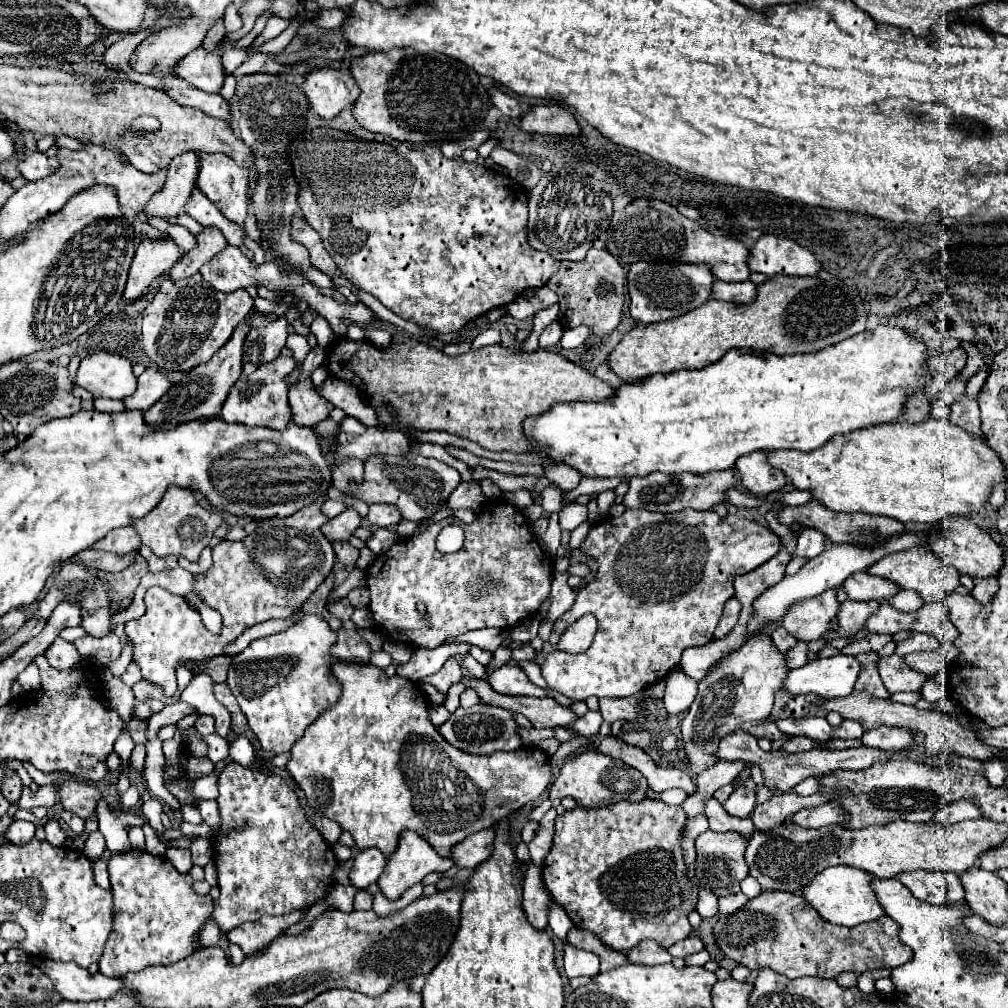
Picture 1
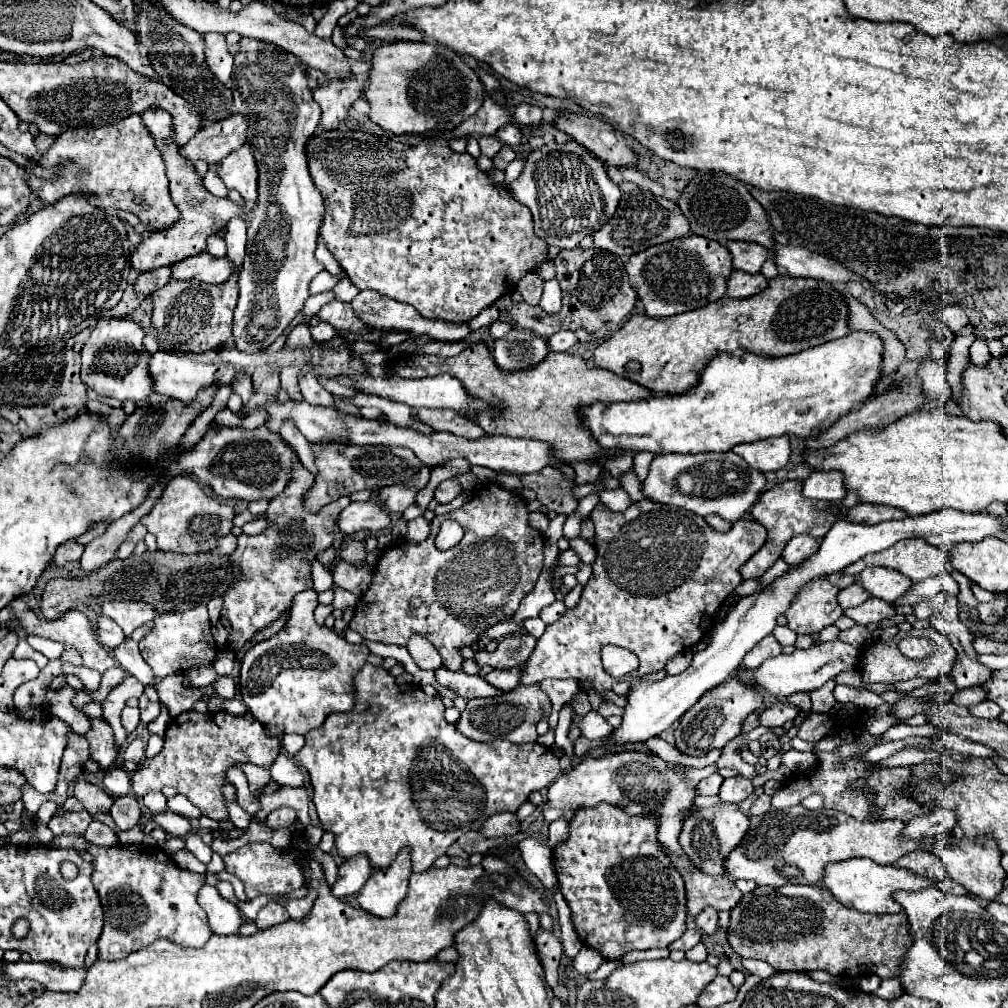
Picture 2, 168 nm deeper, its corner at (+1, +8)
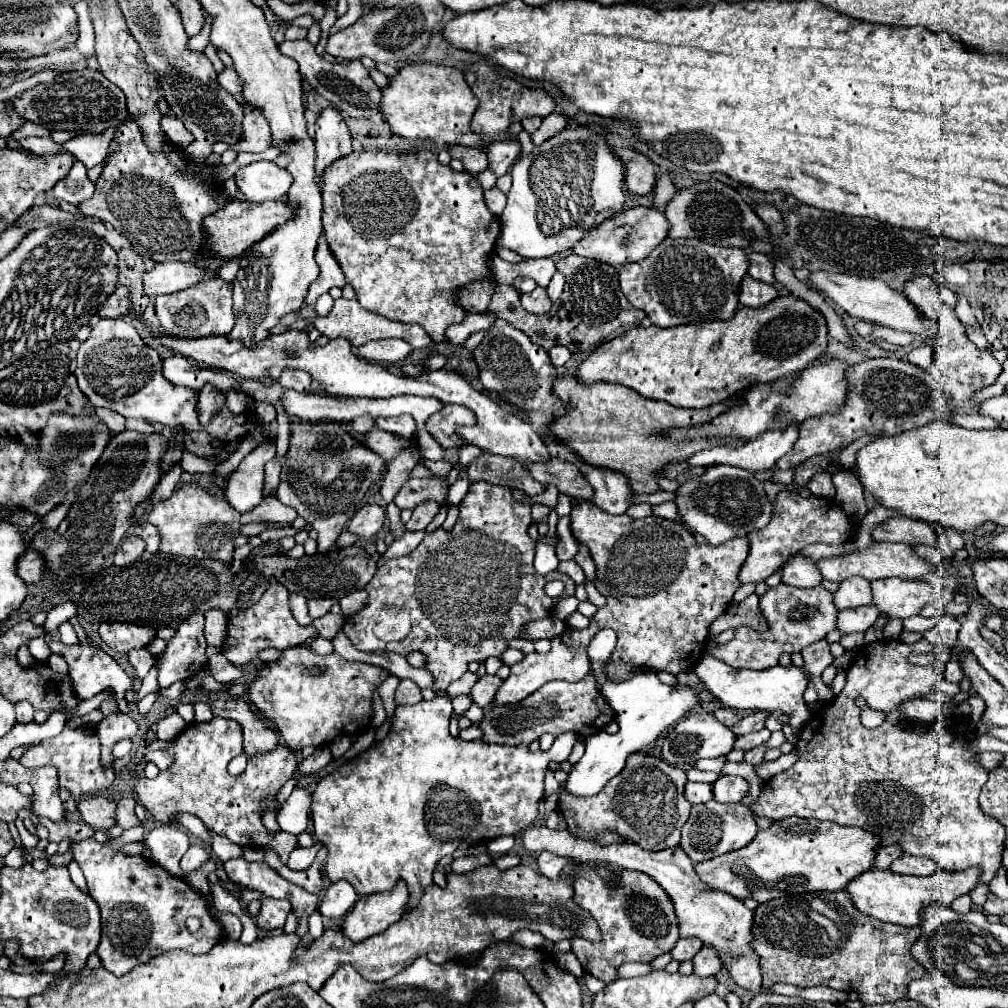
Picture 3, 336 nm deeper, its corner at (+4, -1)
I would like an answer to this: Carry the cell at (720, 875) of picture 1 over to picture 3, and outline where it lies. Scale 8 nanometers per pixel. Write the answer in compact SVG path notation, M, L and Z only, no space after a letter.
M709 801L703 805L693 805L691 815L689 815L687 823L683 825L683 837L681 837L679 845L693 863L701 863L701 861L709 861L723 853L745 847L755 837L757 829L759 827L753 821L751 809L745 807L743 803L721 805L717 801Z

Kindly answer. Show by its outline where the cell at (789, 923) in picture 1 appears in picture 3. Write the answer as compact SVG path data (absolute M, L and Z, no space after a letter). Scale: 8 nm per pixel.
M845 891L785 895L761 903L753 911L751 949L759 955L763 989L773 983L801 987L827 985L839 991L857 991L863 1003L891 1003L907 997L907 985L925 975L909 949L919 927L901 927L859 913Z

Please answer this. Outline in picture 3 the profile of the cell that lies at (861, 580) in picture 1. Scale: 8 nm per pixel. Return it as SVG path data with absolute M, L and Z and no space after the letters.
M879 579L871 581L873 605L889 617L913 617L919 615L921 607L933 601L933 589L925 581L903 581L903 579Z

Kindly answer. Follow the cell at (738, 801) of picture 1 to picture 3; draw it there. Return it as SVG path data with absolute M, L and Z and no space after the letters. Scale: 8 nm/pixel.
M721 775L713 783L713 799L717 803L739 803L749 791L749 785L743 777L725 777Z

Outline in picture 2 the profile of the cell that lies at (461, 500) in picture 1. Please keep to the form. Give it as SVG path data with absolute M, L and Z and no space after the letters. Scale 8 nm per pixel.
M448 478L448 480L444 480L444 482L438 484L438 488L434 492L434 498L436 498L436 502L446 504L446 502L454 500L460 492L462 492L462 486L454 478Z

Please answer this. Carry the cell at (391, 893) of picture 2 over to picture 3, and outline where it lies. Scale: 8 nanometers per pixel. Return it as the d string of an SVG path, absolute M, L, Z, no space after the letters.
M399 881L391 891L359 897L347 913L341 929L351 941L363 941L397 923L405 913L407 901L409 891L403 881Z

